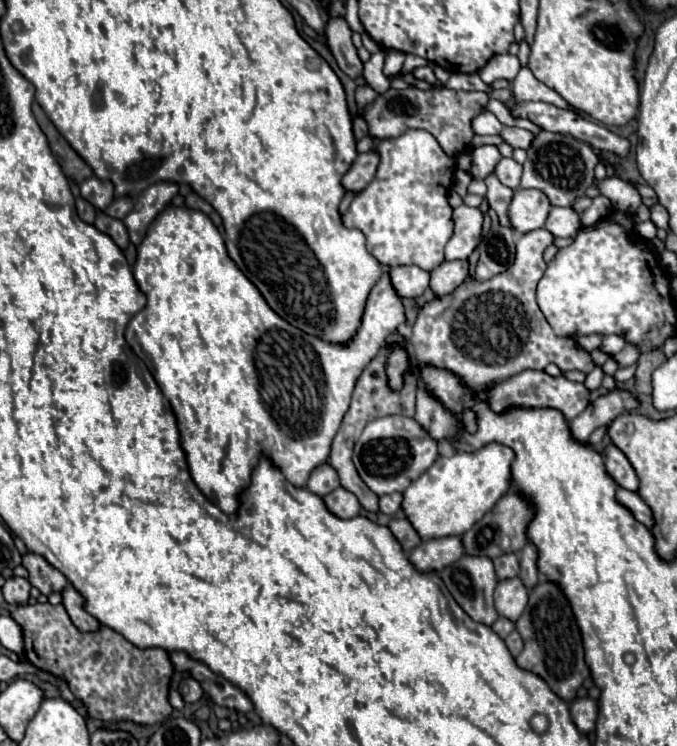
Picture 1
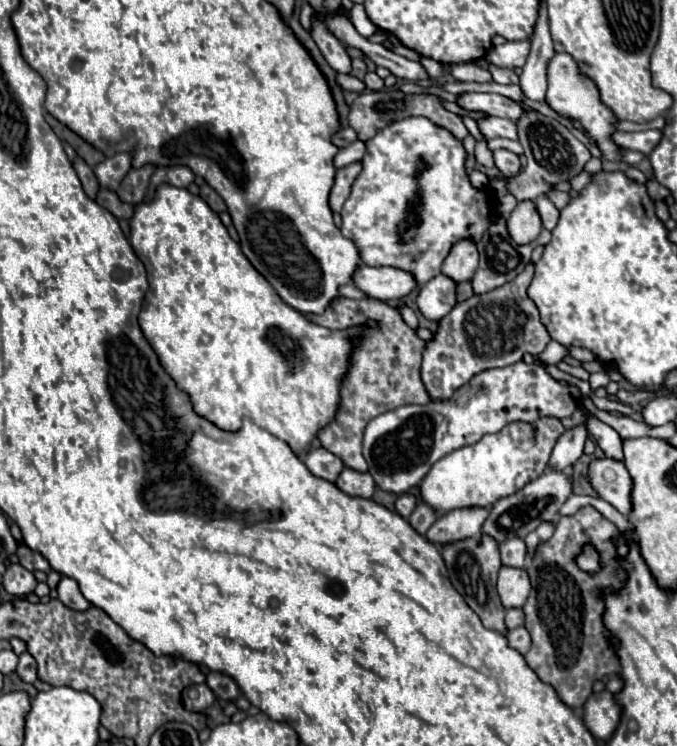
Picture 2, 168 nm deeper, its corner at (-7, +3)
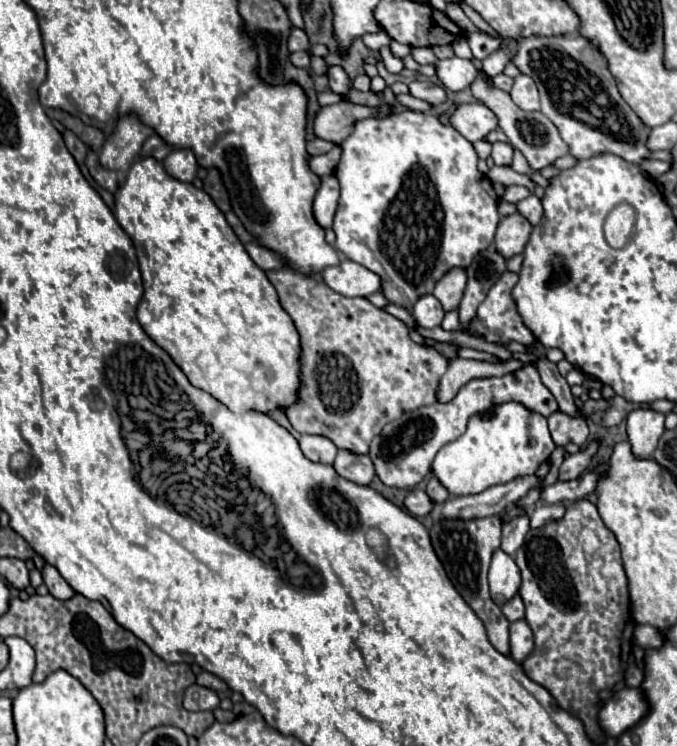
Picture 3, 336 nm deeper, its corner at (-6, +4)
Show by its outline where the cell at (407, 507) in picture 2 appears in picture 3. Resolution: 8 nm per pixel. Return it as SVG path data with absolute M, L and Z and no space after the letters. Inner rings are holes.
M416 488L416 490L412 490L412 492L406 496L404 506L406 506L414 516L428 516L428 514L434 510L436 504L432 502L432 498L430 498L424 490Z

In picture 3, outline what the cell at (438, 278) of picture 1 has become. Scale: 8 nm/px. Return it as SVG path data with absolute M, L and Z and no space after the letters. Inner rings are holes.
M432 294L420 298L414 308L412 308L412 314L416 318L416 322L422 326L422 328L436 328L440 326L442 318L444 318L444 310L440 306L440 302L436 302L436 298Z

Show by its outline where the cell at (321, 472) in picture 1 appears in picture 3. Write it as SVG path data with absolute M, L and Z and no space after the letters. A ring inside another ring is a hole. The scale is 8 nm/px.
M302 434L300 448L302 448L304 456L310 458L312 462L324 462L324 464L332 464L336 458L336 452L338 452L338 448L334 446L332 440L324 438L324 436L316 436L316 434Z

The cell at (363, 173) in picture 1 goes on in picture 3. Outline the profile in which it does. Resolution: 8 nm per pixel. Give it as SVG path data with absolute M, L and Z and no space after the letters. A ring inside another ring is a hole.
M334 174L320 176L320 188L314 196L312 210L314 210L314 218L316 218L318 226L324 230L328 230L332 226L338 196L340 196L340 184L336 182L336 176Z

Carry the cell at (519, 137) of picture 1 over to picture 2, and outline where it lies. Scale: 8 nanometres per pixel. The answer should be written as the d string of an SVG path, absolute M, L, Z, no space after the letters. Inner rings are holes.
M487 117L483 121L477 121L481 133L485 135L485 139L495 139L495 137L505 137L505 139L517 139L517 125L509 119L501 119L501 117Z

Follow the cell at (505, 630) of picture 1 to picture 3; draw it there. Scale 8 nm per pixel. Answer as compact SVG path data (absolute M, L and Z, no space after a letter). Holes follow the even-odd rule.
M516 594L514 598L510 598L510 600L502 606L502 612L504 612L504 616L506 616L510 622L524 618L524 602L522 602L520 594Z

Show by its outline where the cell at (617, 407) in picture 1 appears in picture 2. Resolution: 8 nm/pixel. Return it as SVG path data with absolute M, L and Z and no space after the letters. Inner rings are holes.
M585 423L567 429L559 437L559 441L557 441L557 445L555 445L553 453L551 453L549 467L555 469L555 471L569 469L583 455L583 445L585 445L587 437L589 437L589 431L587 431Z

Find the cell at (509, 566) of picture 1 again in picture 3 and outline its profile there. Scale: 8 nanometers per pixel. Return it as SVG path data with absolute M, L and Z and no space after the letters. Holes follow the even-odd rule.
M520 514L520 516L504 522L504 526L502 526L502 546L500 548L506 554L514 556L514 552L522 546L524 536L526 536L528 530L530 530L530 526L528 526L528 516L526 514Z

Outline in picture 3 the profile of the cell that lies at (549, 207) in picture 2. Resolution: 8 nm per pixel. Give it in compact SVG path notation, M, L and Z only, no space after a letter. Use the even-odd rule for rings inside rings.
M528 196L528 198L520 200L520 202L516 204L516 208L518 208L518 212L520 212L532 226L536 226L536 222L540 222L542 216L544 216L542 204L540 204L540 200L538 200L536 196Z

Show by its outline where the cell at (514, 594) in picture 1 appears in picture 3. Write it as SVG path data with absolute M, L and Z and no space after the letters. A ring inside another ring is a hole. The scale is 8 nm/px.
M496 550L492 554L490 570L488 570L488 584L490 584L490 596L494 604L502 606L508 602L518 590L520 590L520 568L516 566L514 558L504 554L502 550Z

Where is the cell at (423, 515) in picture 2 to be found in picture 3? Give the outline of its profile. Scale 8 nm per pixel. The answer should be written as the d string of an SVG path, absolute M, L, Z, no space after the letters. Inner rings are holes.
M432 476L432 478L428 480L428 484L426 484L426 492L428 492L428 496L430 496L436 504L442 504L442 502L448 498L448 490L438 482L436 476Z

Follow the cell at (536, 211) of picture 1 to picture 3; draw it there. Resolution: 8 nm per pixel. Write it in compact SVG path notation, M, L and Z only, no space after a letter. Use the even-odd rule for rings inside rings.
M510 214L502 218L494 236L496 252L502 254L506 260L520 254L524 250L524 242L528 242L530 232L532 232L530 222L524 222L520 214Z

